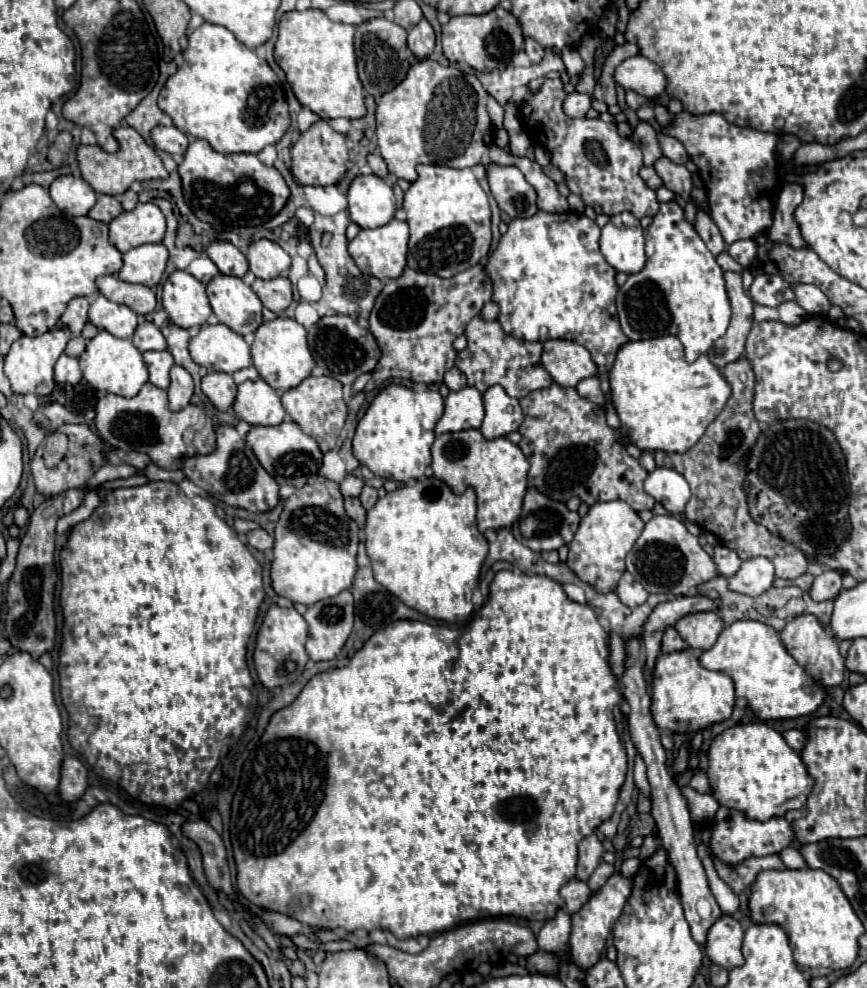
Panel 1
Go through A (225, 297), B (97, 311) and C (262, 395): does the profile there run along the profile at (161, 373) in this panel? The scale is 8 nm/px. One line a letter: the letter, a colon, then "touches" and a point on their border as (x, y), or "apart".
A: apart
B: apart
C: apart

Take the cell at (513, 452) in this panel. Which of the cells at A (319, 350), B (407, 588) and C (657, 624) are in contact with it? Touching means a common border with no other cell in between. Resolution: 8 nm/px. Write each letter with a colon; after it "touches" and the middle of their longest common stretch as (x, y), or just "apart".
A: apart
B: touches (462, 493)
C: apart

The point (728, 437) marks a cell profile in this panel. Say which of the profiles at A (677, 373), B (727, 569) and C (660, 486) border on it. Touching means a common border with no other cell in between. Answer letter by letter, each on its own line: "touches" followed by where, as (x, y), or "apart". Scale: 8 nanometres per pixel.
A: touches (707, 425)
B: touches (730, 549)
C: touches (684, 479)

